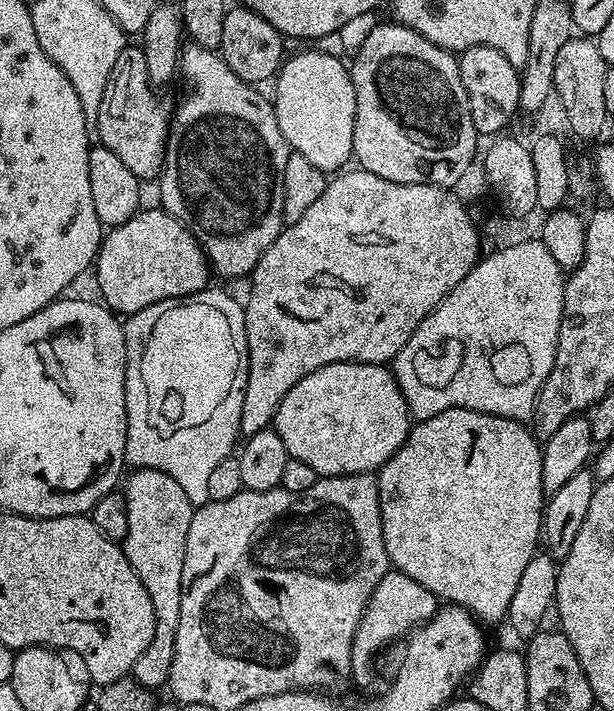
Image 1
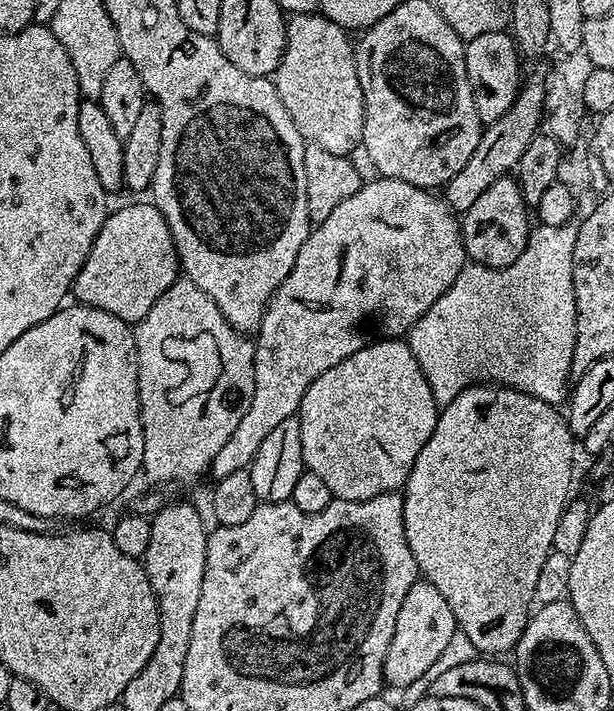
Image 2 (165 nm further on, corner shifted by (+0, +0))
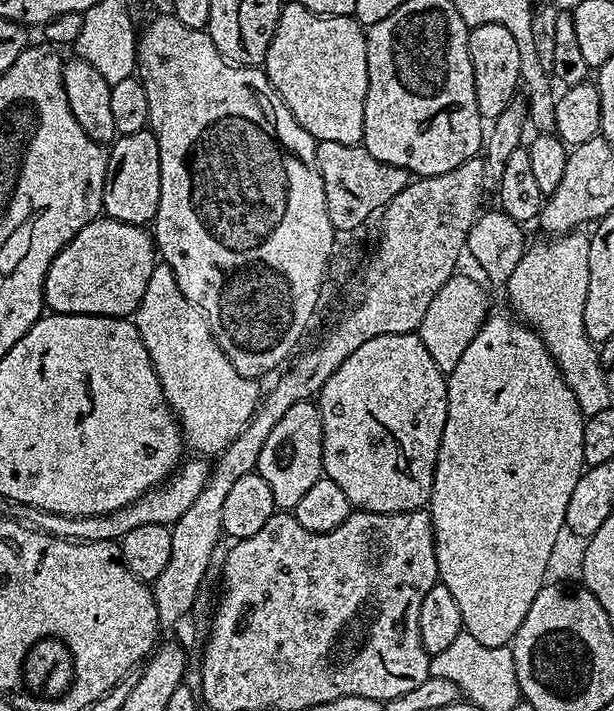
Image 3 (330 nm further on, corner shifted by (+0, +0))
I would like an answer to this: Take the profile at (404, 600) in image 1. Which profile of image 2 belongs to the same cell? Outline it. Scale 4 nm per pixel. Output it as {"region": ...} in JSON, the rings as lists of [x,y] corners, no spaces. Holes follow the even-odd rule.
{"region":[[[417,578],[410,586],[402,610],[398,610],[398,622],[394,622],[394,638],[390,638],[390,650],[386,650],[384,663],[384,683],[390,689],[403,690],[426,673],[449,644],[458,625],[450,602],[438,594],[436,587],[429,580]]]}

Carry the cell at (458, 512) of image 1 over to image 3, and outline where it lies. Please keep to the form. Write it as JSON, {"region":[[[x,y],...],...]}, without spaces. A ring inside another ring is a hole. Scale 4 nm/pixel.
{"region":[[[495,314],[485,319],[480,325],[478,334],[474,334],[470,346],[462,350],[462,358],[458,358],[454,370],[447,373],[446,426],[442,430],[442,442],[436,459],[432,496],[427,503],[434,530],[439,583],[444,584],[446,590],[450,590],[450,594],[454,597],[454,602],[458,602],[458,614],[462,614],[464,623],[463,631],[469,632],[483,646],[490,648],[511,645],[512,639],[516,637],[518,626],[522,626],[522,618],[526,618],[526,610],[530,610],[530,602],[538,598],[538,590],[544,587],[543,574],[546,571],[546,562],[550,559],[550,552],[558,532],[565,528],[564,519],[570,494],[573,493],[574,486],[586,469],[582,454],[582,434],[586,417],[578,406],[578,398],[574,398],[574,390],[570,390],[570,386],[564,381],[564,375],[560,373],[560,368],[548,353],[548,348],[545,347],[540,336],[531,328],[515,323]]]}

